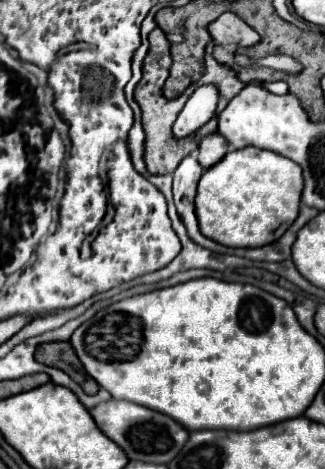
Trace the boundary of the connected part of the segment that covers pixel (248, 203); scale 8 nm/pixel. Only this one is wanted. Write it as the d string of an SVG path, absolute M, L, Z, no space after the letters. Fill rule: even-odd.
M254 146L228 152L224 160L208 168L200 178L196 194L196 216L200 220L200 230L204 232L204 236L230 248L260 248L272 244L296 220L300 210L302 188L304 188L302 168L276 152L260 150Z

